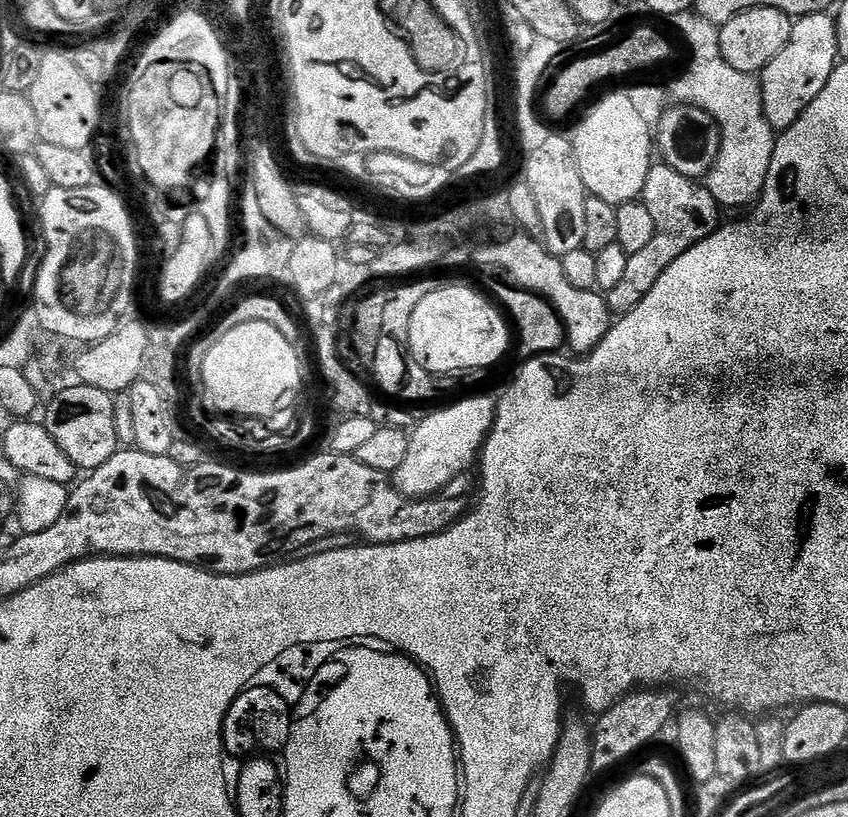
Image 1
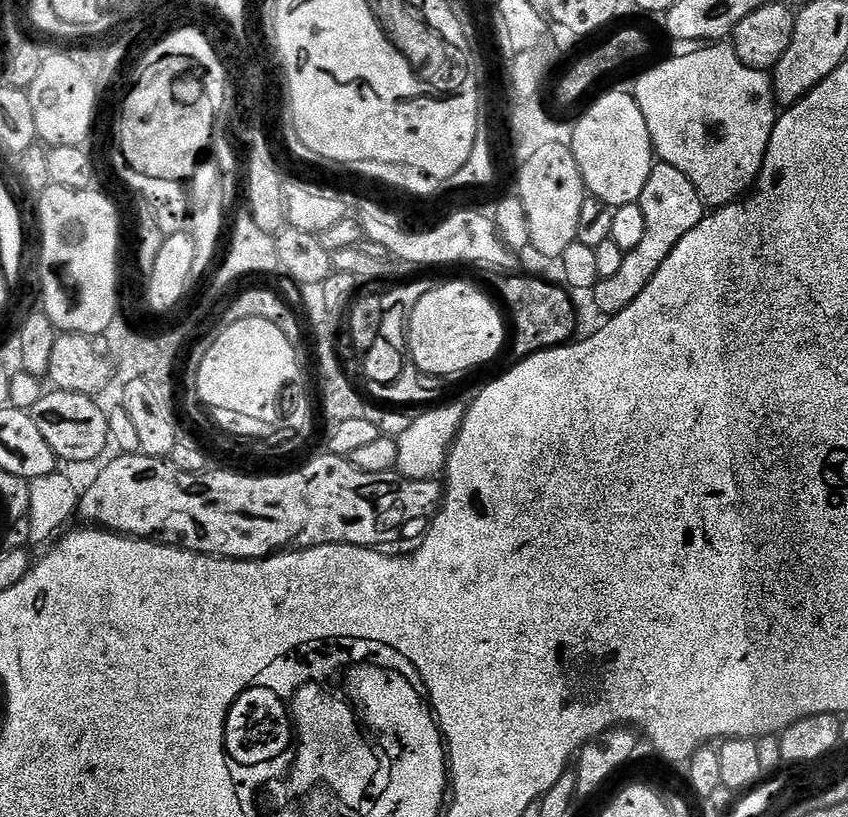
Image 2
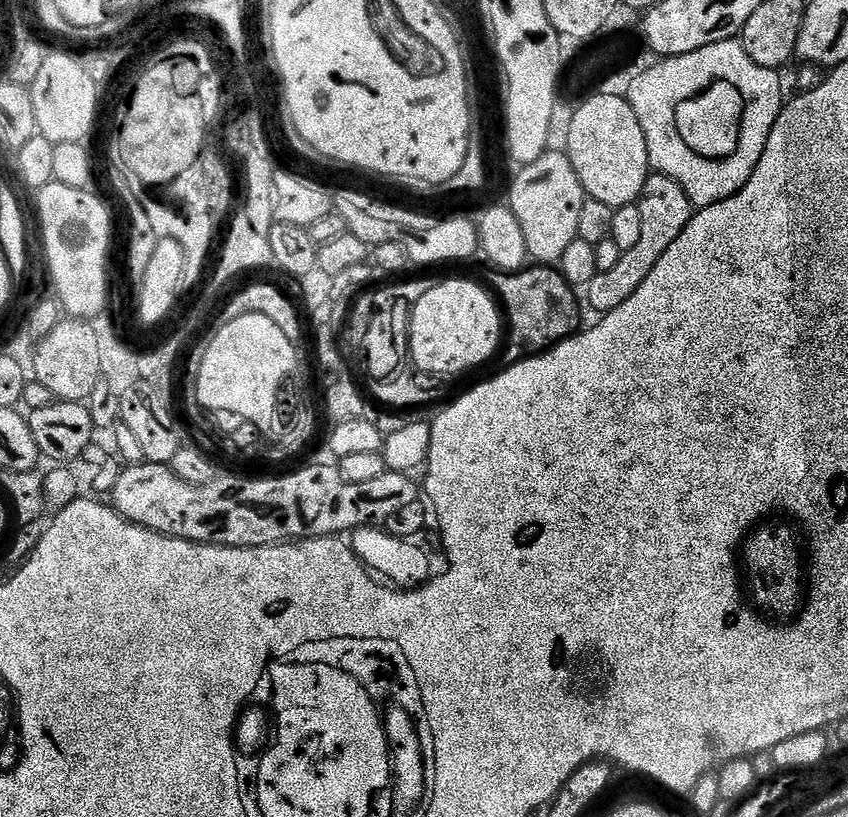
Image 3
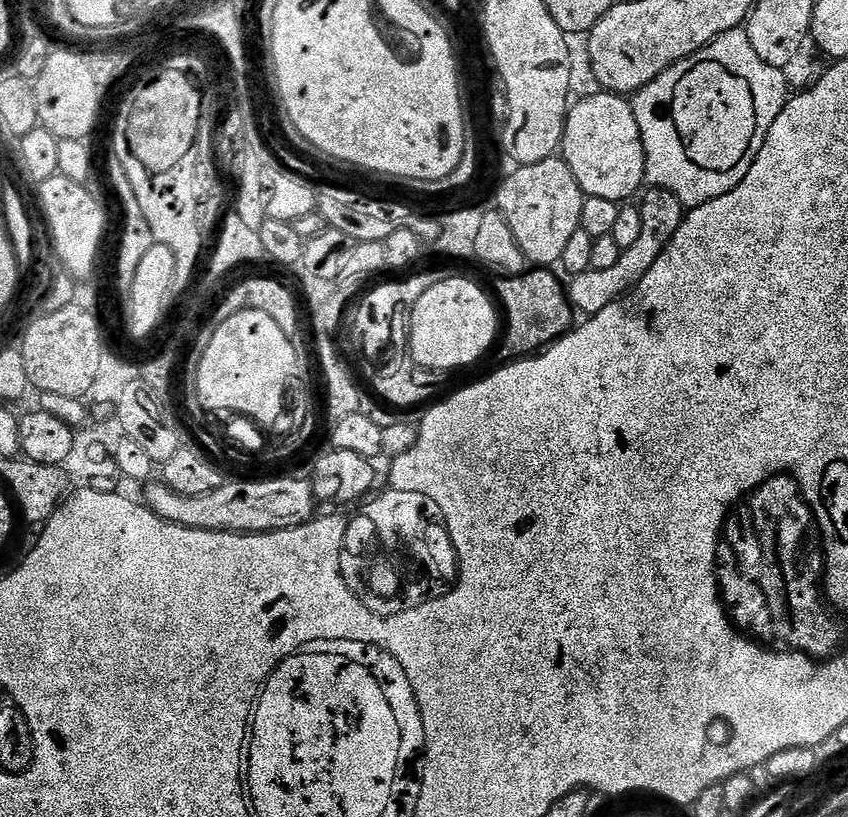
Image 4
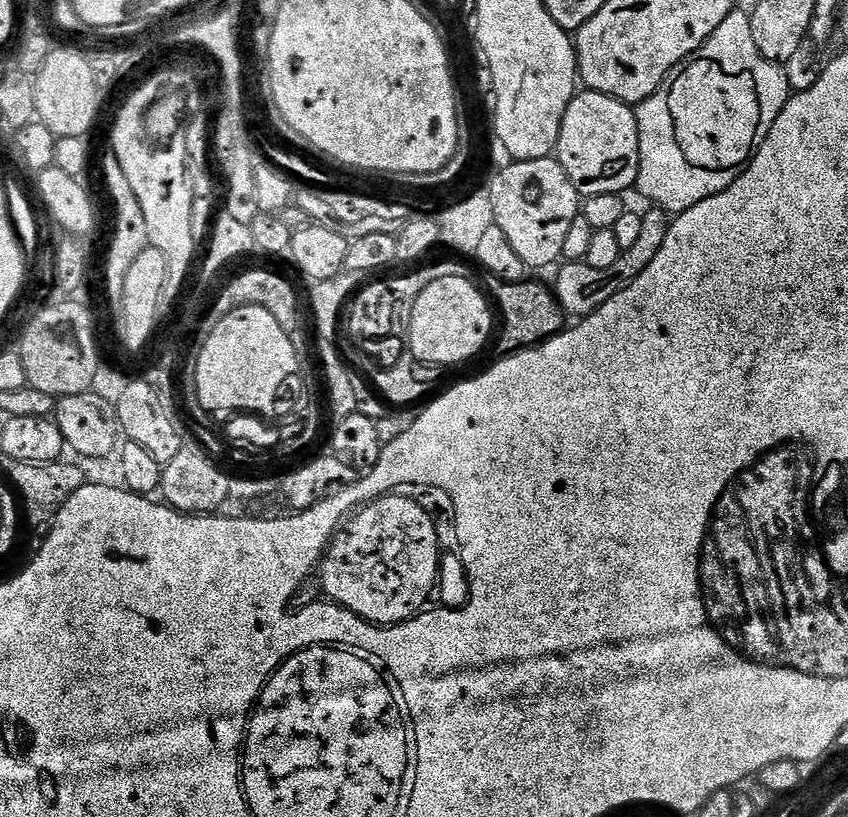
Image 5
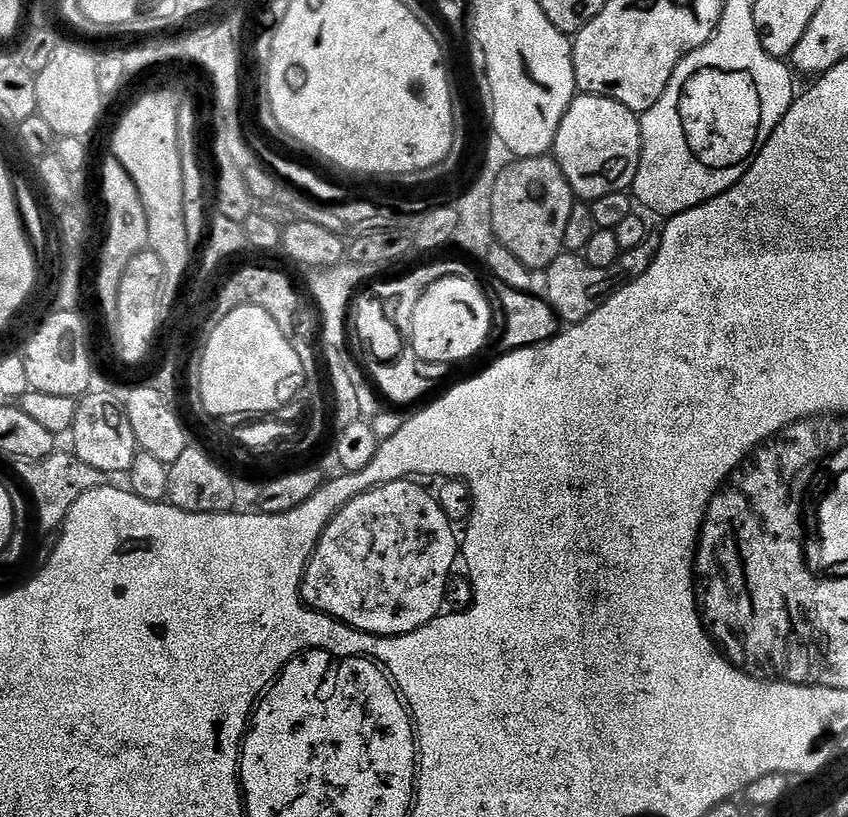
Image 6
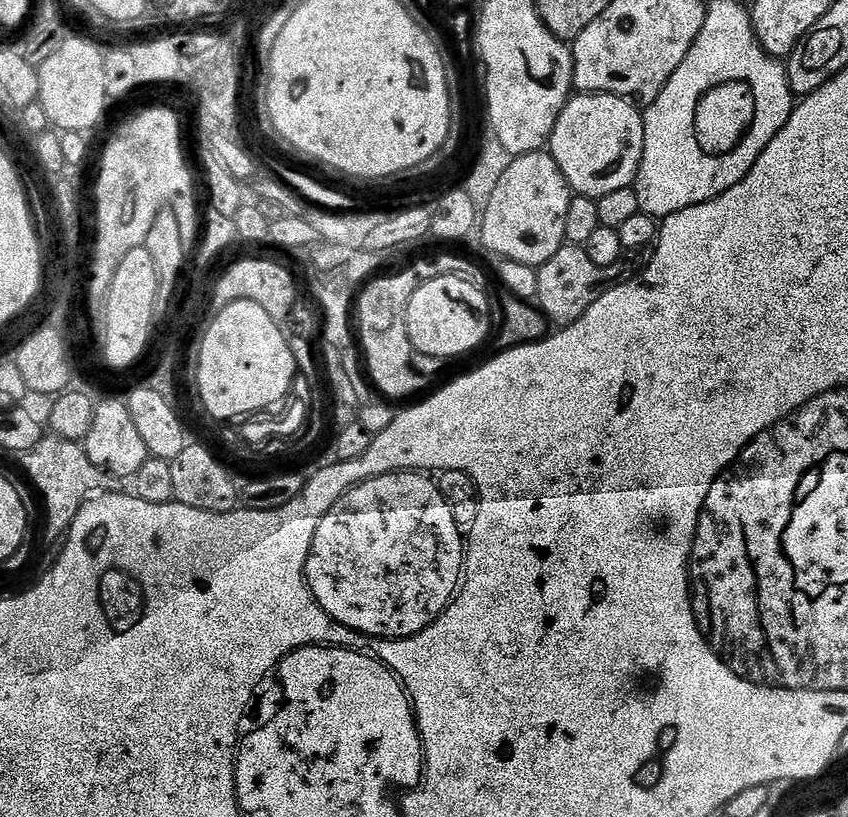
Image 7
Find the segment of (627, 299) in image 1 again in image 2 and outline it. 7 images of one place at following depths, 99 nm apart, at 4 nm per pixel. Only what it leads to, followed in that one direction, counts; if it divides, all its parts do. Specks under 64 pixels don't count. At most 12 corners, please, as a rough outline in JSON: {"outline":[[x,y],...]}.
{"outline":[[653,163],[646,238],[590,293],[604,318],[646,290],[706,215],[682,170]]}

